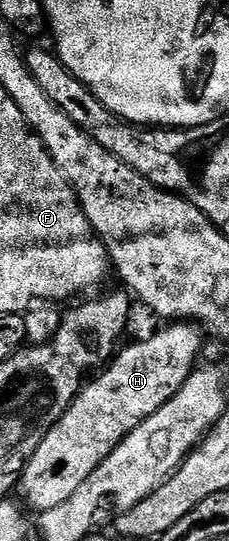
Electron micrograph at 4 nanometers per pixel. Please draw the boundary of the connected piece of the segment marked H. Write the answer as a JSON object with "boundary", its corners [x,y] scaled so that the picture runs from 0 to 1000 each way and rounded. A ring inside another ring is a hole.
{"boundary":[[[747,595],[712,603],[699,614],[668,616],[646,628],[607,628],[559,643],[524,641],[498,664],[410,697],[419,702],[402,710],[397,704],[367,708],[301,758],[262,773],[249,787],[197,802],[179,824],[162,824],[74,896],[74,909],[100,915],[96,930],[122,941],[153,939],[148,945],[175,948],[231,943],[231,935],[266,935],[266,928],[297,924],[319,906],[336,906],[336,898],[354,898],[354,891],[371,891],[371,884],[389,884],[389,876],[406,876],[406,869],[424,869],[424,861],[476,847],[485,834],[555,804],[598,795],[633,773],[686,765],[686,758],[703,758],[703,750],[721,750],[721,743],[738,743],[738,736],[755,736],[773,721],[808,713],[834,689],[856,686],[852,664],[886,643],[882,619],[891,616],[847,597]]]}

